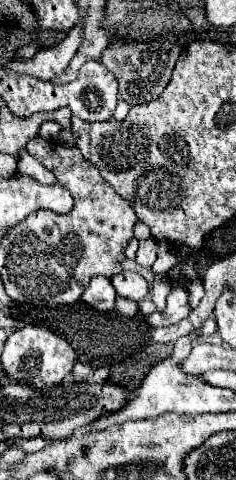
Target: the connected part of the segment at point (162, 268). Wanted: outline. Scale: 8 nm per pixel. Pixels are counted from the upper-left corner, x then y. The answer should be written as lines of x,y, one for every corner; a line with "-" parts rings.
160,244
160,248
158,248
158,258
156,258
156,262
152,264
154,274
168,274
176,264
178,264
178,260
176,260
176,256
172,254
170,246
168,246
168,244

